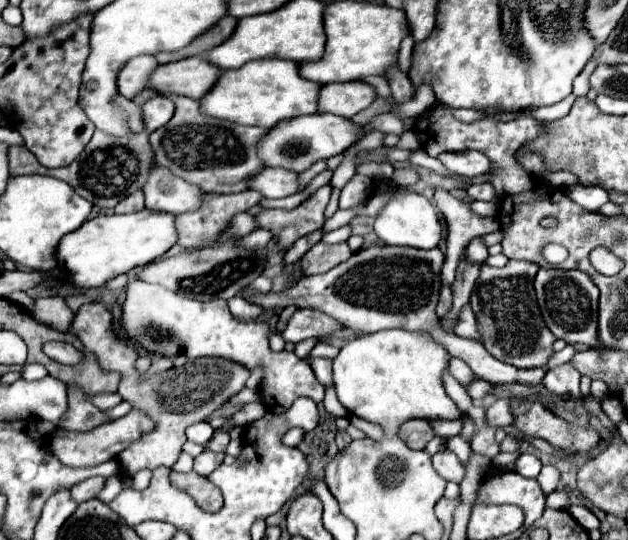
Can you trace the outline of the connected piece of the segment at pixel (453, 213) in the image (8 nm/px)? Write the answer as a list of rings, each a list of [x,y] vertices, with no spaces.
[[[441,188],[435,190],[435,204],[441,210],[441,214],[445,216],[447,228],[449,228],[447,258],[443,262],[441,278],[443,278],[443,284],[453,284],[455,270],[457,270],[459,256],[461,256],[463,248],[475,236],[497,232],[499,230],[499,220],[493,218],[493,216],[485,218],[485,216],[475,214],[467,202],[453,198],[449,192],[445,192]]]

